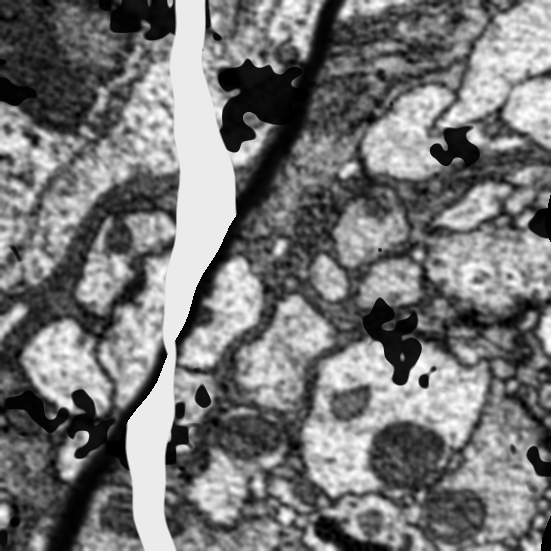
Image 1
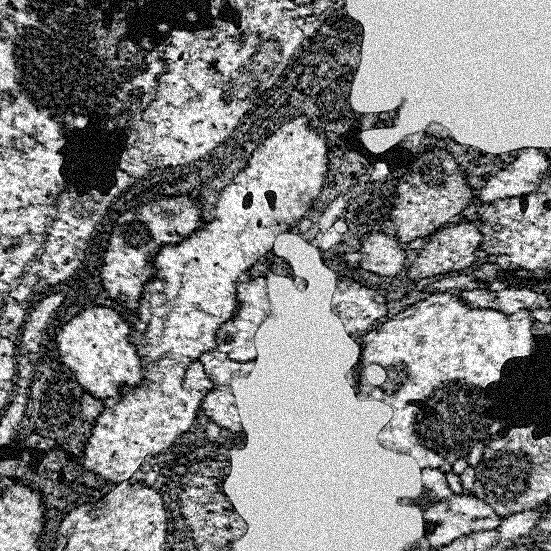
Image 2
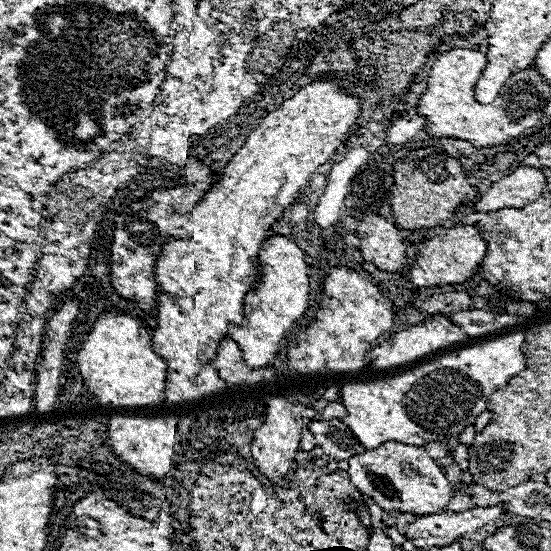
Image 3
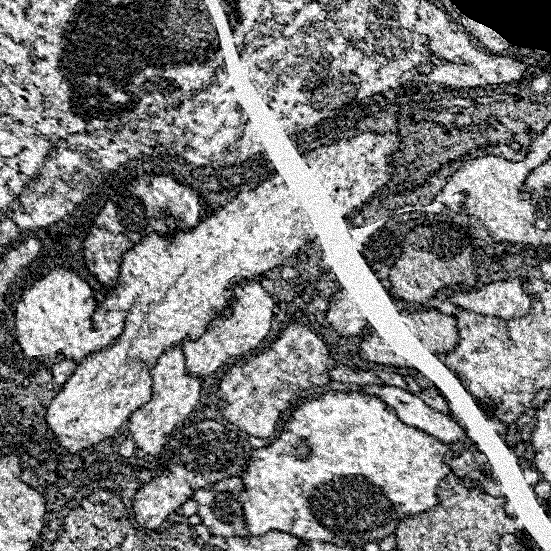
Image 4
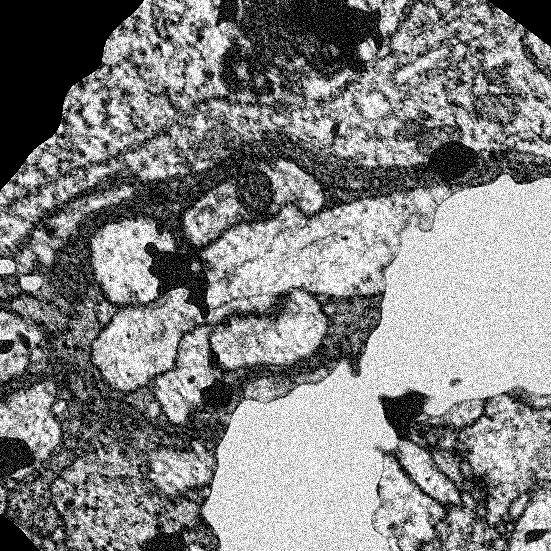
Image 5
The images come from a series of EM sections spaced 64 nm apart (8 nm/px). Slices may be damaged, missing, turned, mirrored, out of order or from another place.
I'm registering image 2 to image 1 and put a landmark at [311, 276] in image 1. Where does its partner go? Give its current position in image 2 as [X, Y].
[364, 261]

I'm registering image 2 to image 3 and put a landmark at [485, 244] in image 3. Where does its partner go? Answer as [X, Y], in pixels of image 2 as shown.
[480, 235]

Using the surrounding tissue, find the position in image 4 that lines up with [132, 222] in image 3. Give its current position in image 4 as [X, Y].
[124, 206]

